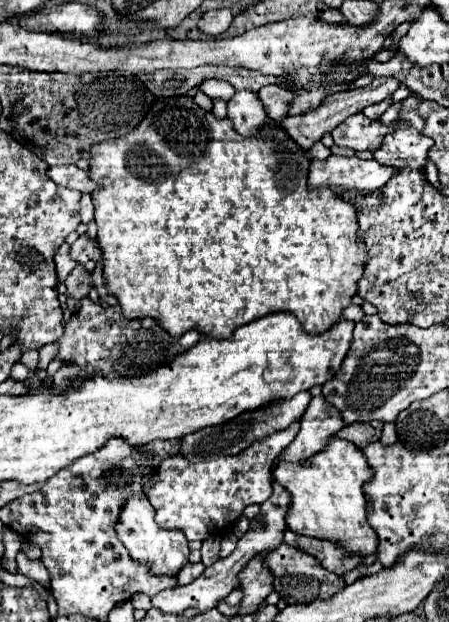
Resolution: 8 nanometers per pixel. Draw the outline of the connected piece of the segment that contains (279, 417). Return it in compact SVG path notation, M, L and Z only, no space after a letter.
M300 391L296 393L292 399L280 399L280 401L272 401L268 405L262 405L260 409L254 411L246 411L238 417L234 417L228 423L216 425L216 427L206 427L200 429L196 433L190 433L182 439L182 449L180 453L190 459L190 461L198 461L198 459L212 459L216 455L238 455L240 451L244 451L246 447L250 447L254 441L260 441L276 431L282 431L286 427L290 427L292 423L300 421L300 417L304 415L308 403L310 403L312 395L310 391Z

